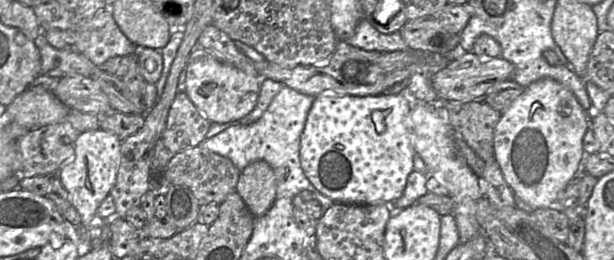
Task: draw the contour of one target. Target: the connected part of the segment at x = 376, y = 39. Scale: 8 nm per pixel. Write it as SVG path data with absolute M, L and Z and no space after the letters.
M365 17L359 21L354 34L345 41L366 51L388 53L410 50L399 32L392 34L381 33Z

